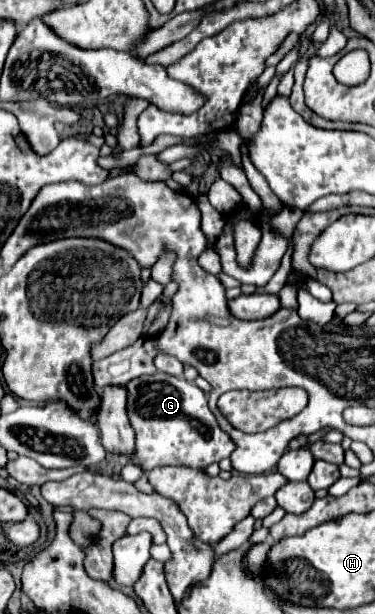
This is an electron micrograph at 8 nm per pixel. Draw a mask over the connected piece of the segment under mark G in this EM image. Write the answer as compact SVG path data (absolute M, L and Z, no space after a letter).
M157 371L153 375L141 375L125 387L129 391L127 413L137 435L133 465L139 465L145 471L161 465L203 469L233 453L235 443L219 427L215 415L207 407L207 395L195 383Z

